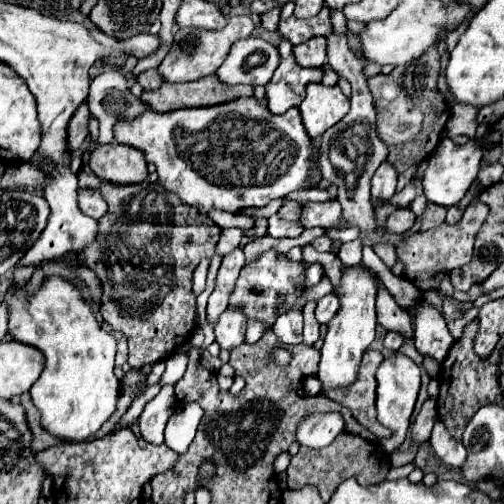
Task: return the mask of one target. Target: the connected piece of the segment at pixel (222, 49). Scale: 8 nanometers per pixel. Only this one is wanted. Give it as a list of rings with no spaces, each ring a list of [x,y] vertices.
[[[231,16],[227,26],[219,32],[193,28],[193,26],[181,28],[175,34],[175,40],[173,40],[169,54],[161,62],[159,72],[161,72],[163,80],[167,80],[167,82],[189,82],[189,80],[197,80],[197,78],[215,74],[217,68],[221,66],[221,62],[225,62],[231,46],[241,38],[249,38],[251,32],[253,32],[253,22],[249,16]]]

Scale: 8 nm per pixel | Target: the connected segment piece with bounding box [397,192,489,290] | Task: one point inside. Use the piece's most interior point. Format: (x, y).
(427, 256)

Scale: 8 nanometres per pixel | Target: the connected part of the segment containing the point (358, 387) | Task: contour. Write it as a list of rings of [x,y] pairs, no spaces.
[[[367,350],[365,360],[361,362],[361,372],[353,386],[343,388],[341,392],[329,392],[331,400],[341,402],[351,410],[351,414],[357,418],[361,426],[365,426],[371,434],[377,436],[377,440],[385,440],[392,436],[392,431],[377,422],[377,408],[375,408],[375,392],[377,392],[377,380],[375,372],[379,364],[383,362],[383,354],[377,350]]]

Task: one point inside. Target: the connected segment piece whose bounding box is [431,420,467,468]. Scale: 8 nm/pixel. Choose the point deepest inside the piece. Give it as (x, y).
(452, 452)

